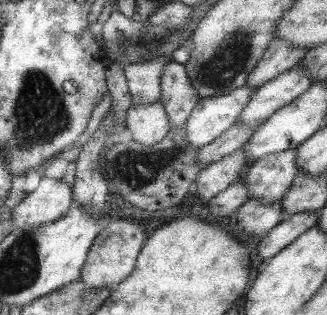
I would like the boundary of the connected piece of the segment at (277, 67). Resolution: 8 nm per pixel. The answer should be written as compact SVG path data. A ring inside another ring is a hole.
M275 38L245 85L250 88L260 88L266 82L270 82L272 78L295 67L300 60L305 58L310 49L298 49L293 45L282 38Z

